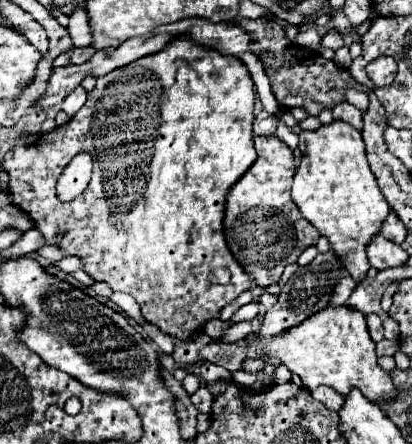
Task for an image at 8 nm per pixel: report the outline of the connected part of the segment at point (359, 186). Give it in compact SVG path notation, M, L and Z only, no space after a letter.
M335 119L315 131L301 131L298 137L302 158L293 177L291 197L301 215L329 239L345 269L359 283L367 277L371 267L365 245L379 233L379 225L389 213L387 201L375 183L375 175L371 175L361 133L349 123Z

